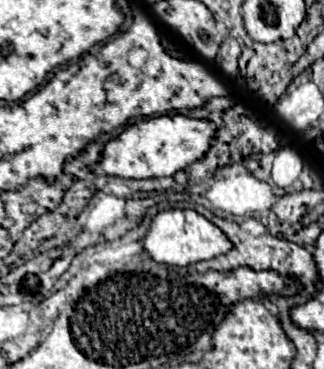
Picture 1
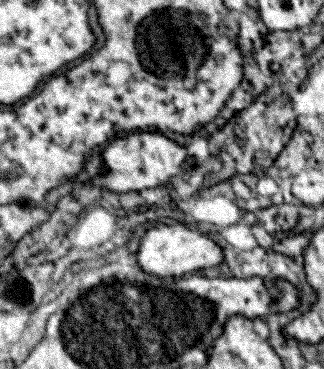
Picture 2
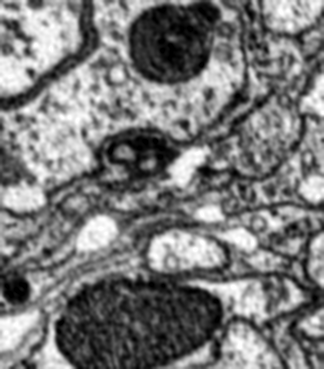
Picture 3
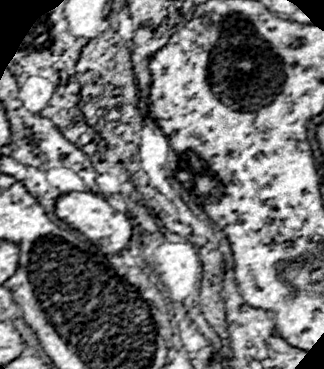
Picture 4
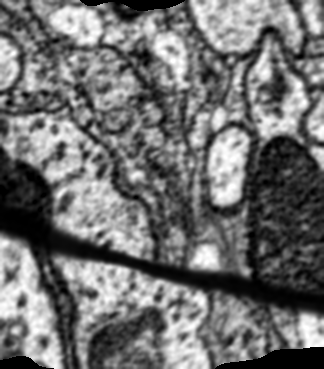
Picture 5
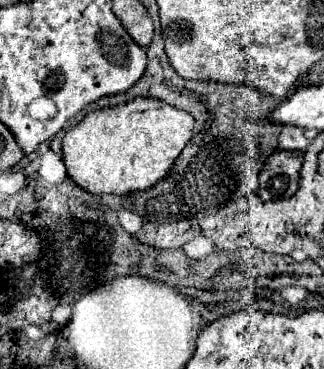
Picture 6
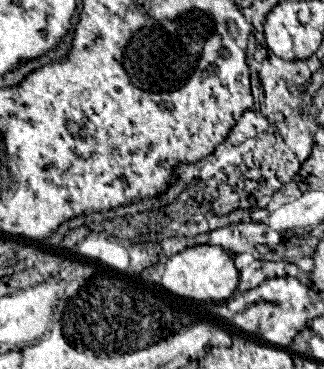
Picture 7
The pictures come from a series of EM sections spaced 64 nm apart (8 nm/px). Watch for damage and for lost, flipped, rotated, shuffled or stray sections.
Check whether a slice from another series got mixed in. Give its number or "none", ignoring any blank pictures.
6

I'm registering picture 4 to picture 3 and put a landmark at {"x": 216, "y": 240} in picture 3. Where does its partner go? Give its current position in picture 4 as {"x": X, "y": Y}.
{"x": 84, "y": 194}

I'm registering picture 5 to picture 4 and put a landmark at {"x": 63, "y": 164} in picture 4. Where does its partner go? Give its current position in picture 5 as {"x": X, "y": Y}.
{"x": 204, "y": 112}

